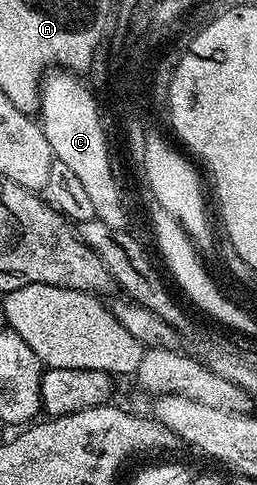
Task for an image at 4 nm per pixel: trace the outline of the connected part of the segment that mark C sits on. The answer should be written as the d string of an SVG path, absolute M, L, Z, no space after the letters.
M61 68L55 69L43 77L40 125L44 136L48 136L48 144L52 148L55 159L68 164L68 169L80 179L86 194L90 197L95 219L108 224L108 228L126 230L128 226L126 224L126 206L122 203L122 190L118 187L118 178L114 175L113 164L110 163L112 155L108 150L105 128L102 124L102 111L95 91L85 81L82 83L78 78L81 77Z

